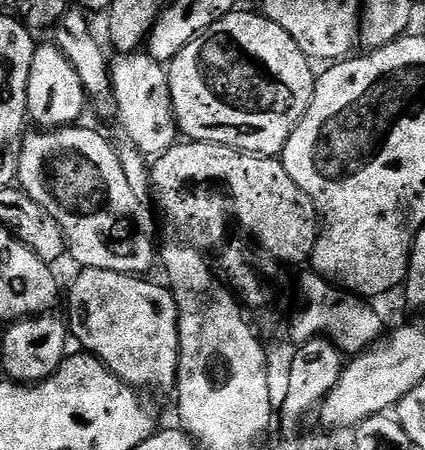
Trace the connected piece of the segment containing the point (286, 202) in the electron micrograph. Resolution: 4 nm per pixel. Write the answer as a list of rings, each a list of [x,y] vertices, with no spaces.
[[[183,140],[158,155],[149,169],[153,198],[155,194],[160,208],[184,226],[196,243],[211,246],[221,241],[227,221],[236,218],[280,263],[306,263],[315,250],[321,229],[319,211],[293,184],[293,176],[285,172],[278,157],[245,154],[216,142]]]

